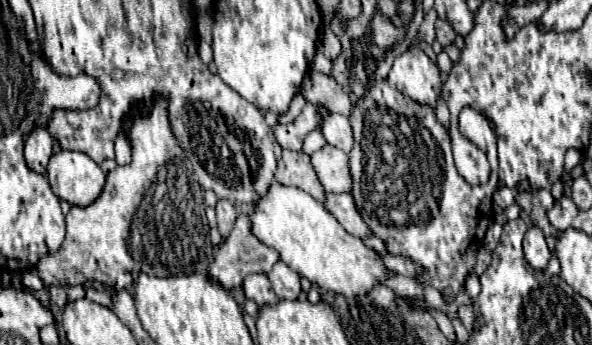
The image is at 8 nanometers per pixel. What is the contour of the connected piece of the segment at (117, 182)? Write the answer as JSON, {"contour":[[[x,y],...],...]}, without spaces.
{"contour":[[[158,96],[144,114],[130,118],[128,138],[132,148],[132,162],[108,172],[102,194],[90,206],[70,208],[66,214],[68,234],[64,244],[58,252],[46,252],[38,260],[36,270],[44,286],[76,286],[98,282],[104,288],[130,290],[134,268],[140,272],[152,270],[154,276],[180,276],[196,272],[198,258],[200,272],[208,270],[208,264],[212,262],[212,244],[204,214],[206,206],[202,202],[202,186],[196,182],[192,164],[172,132],[168,120],[168,96]]]}

